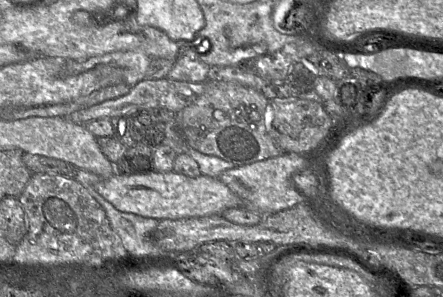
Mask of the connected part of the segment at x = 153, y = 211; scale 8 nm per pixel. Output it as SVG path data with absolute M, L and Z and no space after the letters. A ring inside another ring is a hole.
M152 171L133 175L116 172L107 179L101 179L95 185L95 190L121 212L157 220L222 214L228 208L244 205L244 200L219 178L202 174L197 177L189 177L174 171Z

